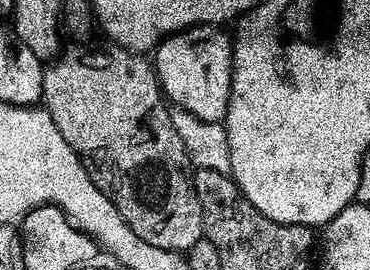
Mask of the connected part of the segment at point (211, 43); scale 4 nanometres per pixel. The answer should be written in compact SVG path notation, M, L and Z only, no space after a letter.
M217 24L191 26L170 34L155 47L155 69L164 97L176 109L191 112L204 122L221 122L229 107L233 39L221 30Z

